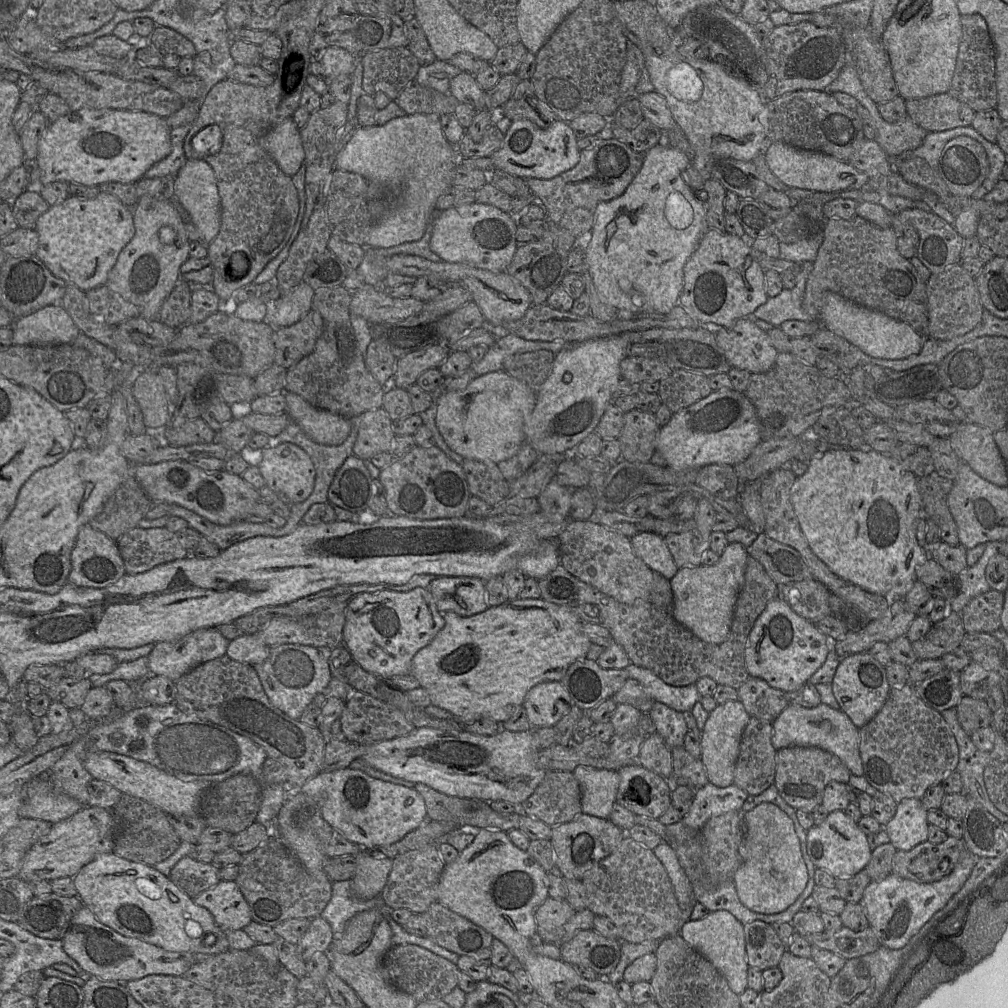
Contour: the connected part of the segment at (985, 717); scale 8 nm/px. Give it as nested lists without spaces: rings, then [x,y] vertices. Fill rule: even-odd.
[[[963,696],[956,706],[957,717],[963,730],[968,734],[990,727],[993,711],[985,700]]]

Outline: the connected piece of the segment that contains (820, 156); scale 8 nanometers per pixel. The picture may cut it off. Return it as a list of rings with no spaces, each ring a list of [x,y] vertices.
[[[781,142],[770,144],[765,149],[764,156],[773,174],[790,188],[832,193],[861,189],[870,180],[867,174],[858,171],[849,162],[837,160],[821,152],[795,148]]]

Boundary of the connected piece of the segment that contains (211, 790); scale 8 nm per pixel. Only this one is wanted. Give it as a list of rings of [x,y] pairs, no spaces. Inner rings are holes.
[[[238,774],[209,786],[202,801],[200,817],[206,826],[221,828],[234,835],[256,822],[261,801],[260,783],[250,775]]]

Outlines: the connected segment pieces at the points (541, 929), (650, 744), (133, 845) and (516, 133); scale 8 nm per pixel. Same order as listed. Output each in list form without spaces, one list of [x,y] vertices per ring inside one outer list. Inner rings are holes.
[[[548,896],[535,912],[536,934],[543,943],[556,943],[564,934],[564,924],[575,913],[565,899]]]
[[[653,732],[643,741],[637,763],[665,780],[673,774],[671,749],[657,732]]]
[[[123,794],[111,811],[116,817],[113,852],[122,858],[153,866],[170,857],[182,842],[169,823],[168,815],[140,798]]]
[[[526,119],[514,120],[504,135],[502,145],[490,158],[495,169],[511,175],[524,179],[550,179],[572,169],[579,162],[581,150],[577,140],[566,121],[556,120],[548,128],[540,128]]]

